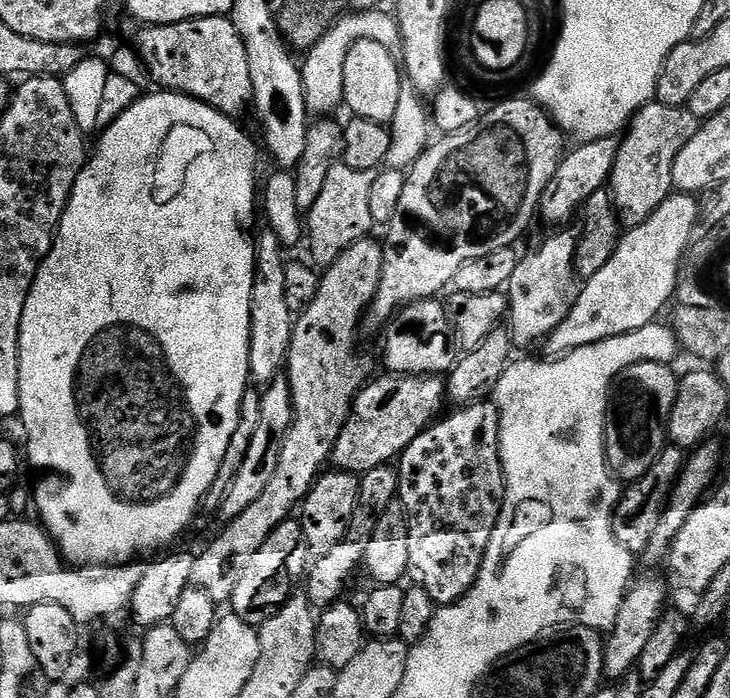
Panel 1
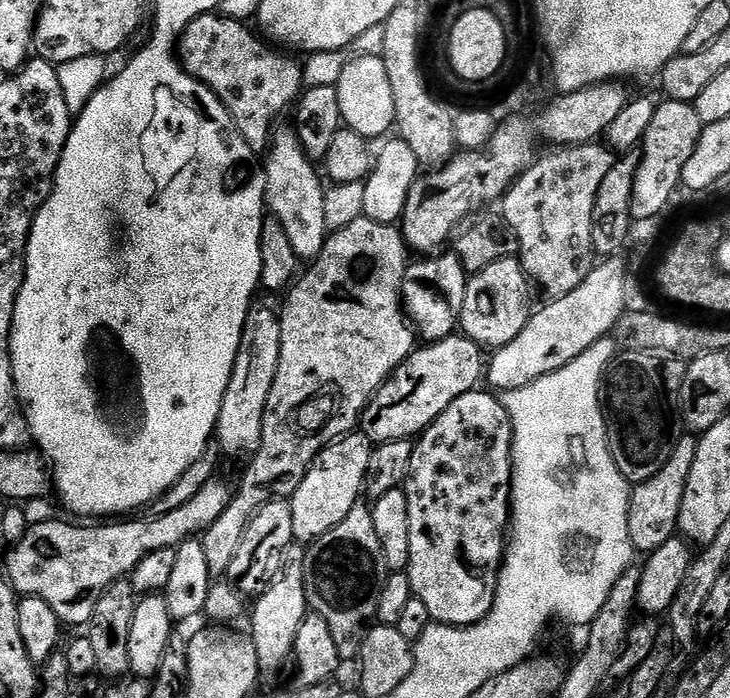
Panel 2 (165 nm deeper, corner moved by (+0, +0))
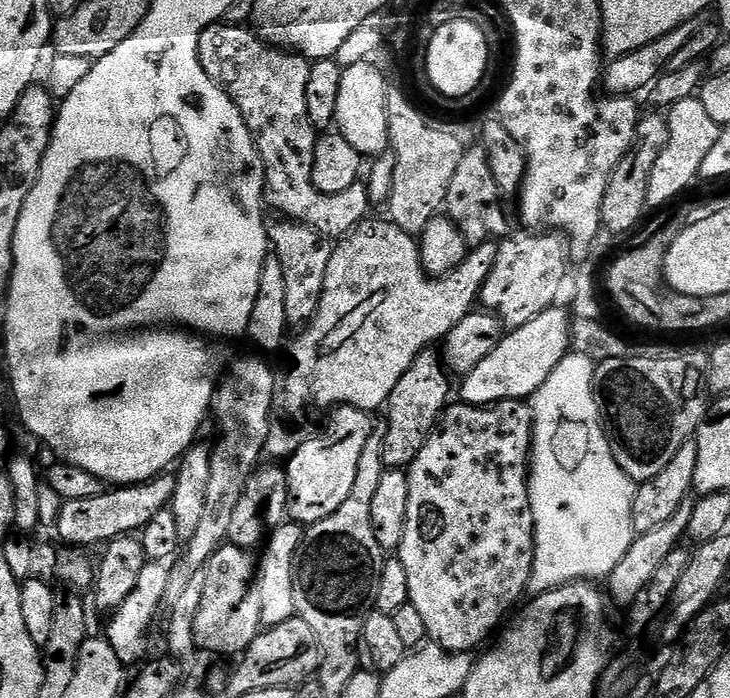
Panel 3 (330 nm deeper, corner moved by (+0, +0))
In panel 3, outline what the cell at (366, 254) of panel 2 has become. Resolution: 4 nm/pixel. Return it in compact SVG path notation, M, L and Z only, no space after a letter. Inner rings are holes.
M383 219L365 220L332 249L330 266L326 266L326 286L316 317L297 335L301 336L293 342L292 349L290 344L288 365L276 381L272 413L268 419L270 434L264 447L264 456L273 456L276 459L273 461L287 461L307 440L317 435L326 414L341 406L361 408L369 414L375 413L375 408L383 409L394 386L398 386L415 360L436 346L432 344L447 338L450 330L454 330L454 326L477 307L482 286L494 266L495 243L475 245L462 266L450 274L430 276L420 261L417 237L399 228L391 219Z

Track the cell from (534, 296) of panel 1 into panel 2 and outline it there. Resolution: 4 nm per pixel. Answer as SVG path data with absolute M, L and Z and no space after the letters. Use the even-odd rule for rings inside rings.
M604 142L562 144L548 146L545 149L541 156L539 153L529 163L520 177L512 183L511 188L504 193L502 219L511 228L513 237L518 241L518 259L528 273L528 279L539 291L541 288L548 298L555 298L578 290L578 286L582 286L582 282L594 267L590 238L594 198L598 196L598 186L602 186L602 178L606 178L606 173L610 171L614 152Z

